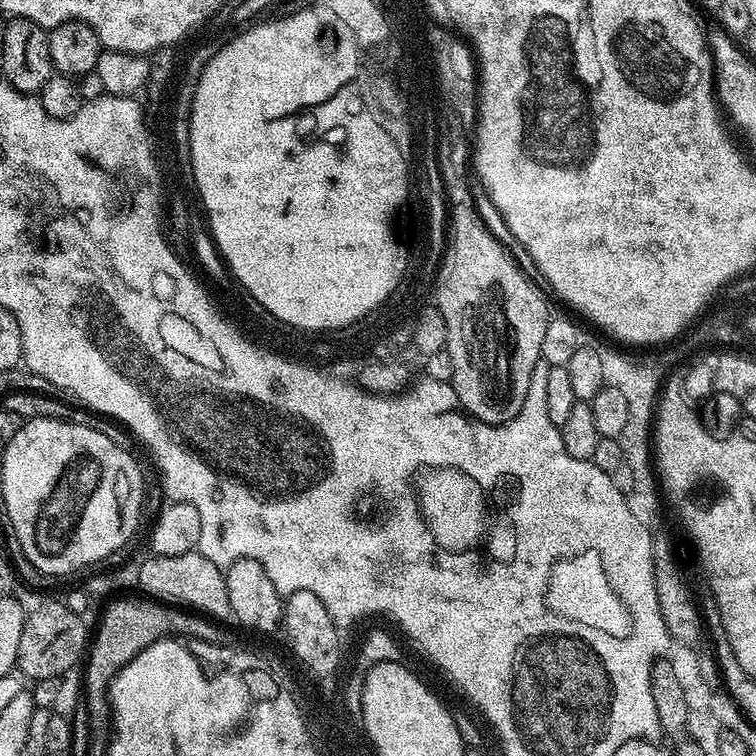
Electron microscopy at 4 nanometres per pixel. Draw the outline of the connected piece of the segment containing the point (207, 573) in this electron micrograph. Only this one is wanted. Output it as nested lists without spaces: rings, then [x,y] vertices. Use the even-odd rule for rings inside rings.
[[[187,552],[177,556],[148,556],[149,564],[143,565],[141,580],[144,585],[139,588],[145,597],[151,598],[165,606],[175,606],[181,610],[191,610],[205,617],[232,616],[230,594],[226,594],[224,581],[225,569],[218,567],[201,552]]]

